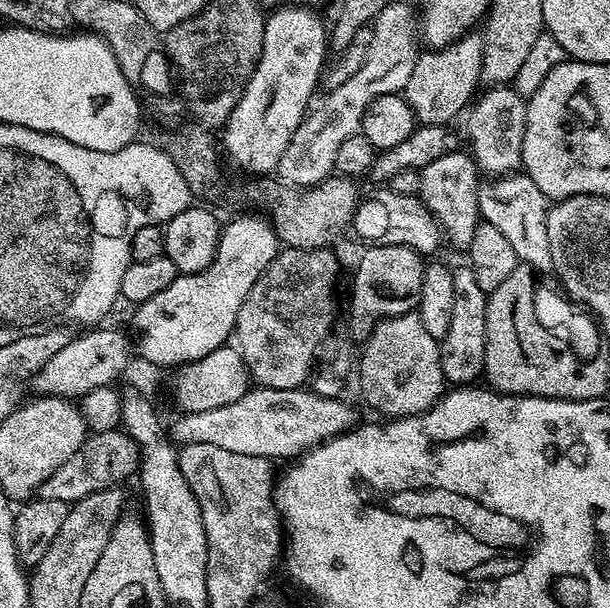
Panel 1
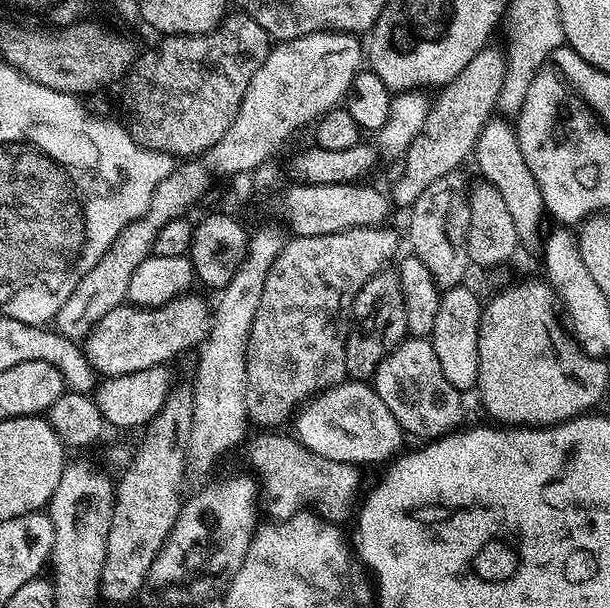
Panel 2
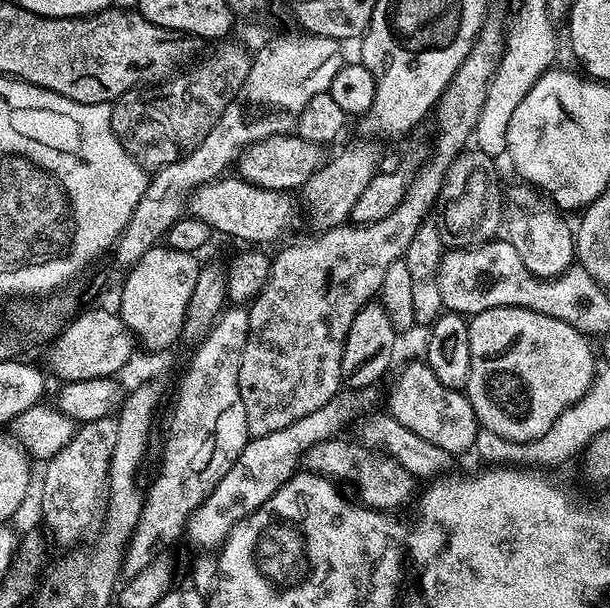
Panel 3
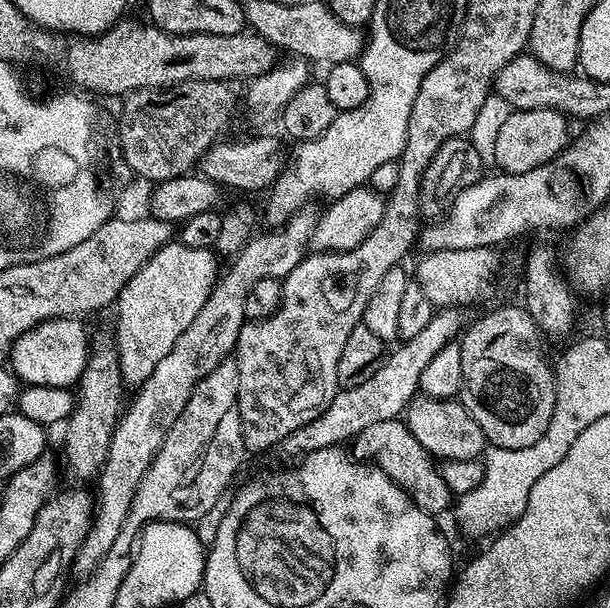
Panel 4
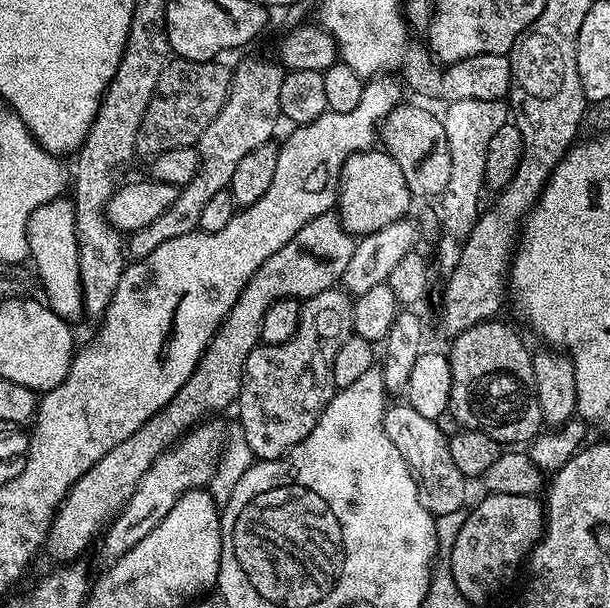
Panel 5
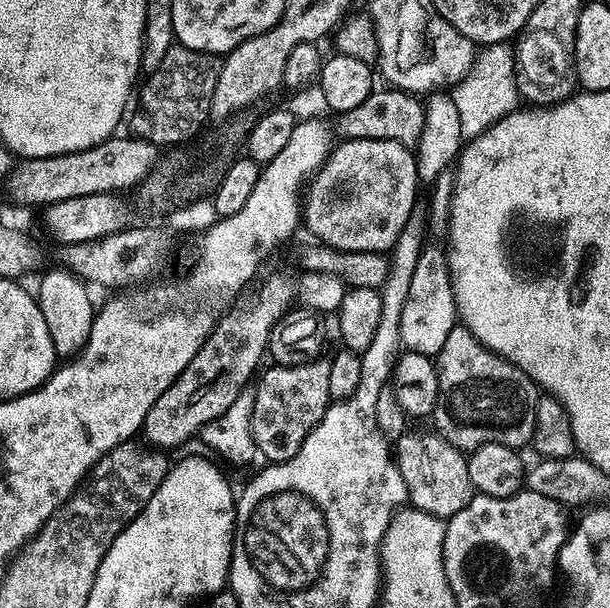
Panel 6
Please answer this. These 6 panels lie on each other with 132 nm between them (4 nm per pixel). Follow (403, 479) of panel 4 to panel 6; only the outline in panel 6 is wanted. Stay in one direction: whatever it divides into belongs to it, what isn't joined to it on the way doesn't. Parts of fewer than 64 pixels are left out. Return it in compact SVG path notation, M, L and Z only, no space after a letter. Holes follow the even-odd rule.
M405 431L394 444L394 459L406 482L411 507L441 518L458 514L474 495L467 455L435 431L412 431Z

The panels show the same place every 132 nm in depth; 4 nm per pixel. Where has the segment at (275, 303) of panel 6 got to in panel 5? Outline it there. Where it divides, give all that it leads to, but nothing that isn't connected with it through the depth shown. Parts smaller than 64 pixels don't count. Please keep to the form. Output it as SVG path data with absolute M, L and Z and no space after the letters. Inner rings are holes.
M323 212L321 216L315 216L310 222L306 222L306 226L302 226L302 230L298 230L298 234L294 234L294 238L290 238L290 242L286 242L286 246L282 246L282 250L274 250L274 254L270 254L270 258L266 258L266 262L262 262L262 266L258 266L258 270L249 278L247 286L242 290L238 302L234 302L234 306L228 312L228 317L224 319L220 329L208 343L208 349L200 357L196 369L192 371L190 378L182 386L182 390L178 390L178 394L165 408L155 412L143 426L134 430L134 434L130 434L130 438L126 438L126 442L118 442L118 446L114 446L114 450L110 450L110 454L102 454L102 458L98 458L98 462L94 462L94 466L90 466L90 470L86 470L86 474L82 474L82 478L78 478L78 482L74 482L74 486L61 502L56 517L53 518L52 525L48 530L46 552L49 552L56 562L75 561L79 557L76 555L87 548L88 543L95 538L96 534L98 536L105 531L109 521L134 494L142 474L146 474L146 470L150 470L152 463L167 448L171 448L189 428L196 427L205 418L211 417L213 414L220 414L216 412L230 407L231 404L233 407L237 403L240 387L244 381L246 358L256 349L257 344L261 343L262 318L266 316L268 307L276 300L289 298L303 302L314 294L322 294L327 288L337 287L346 270L346 265L354 255L357 243L357 237L344 227L339 215Z

